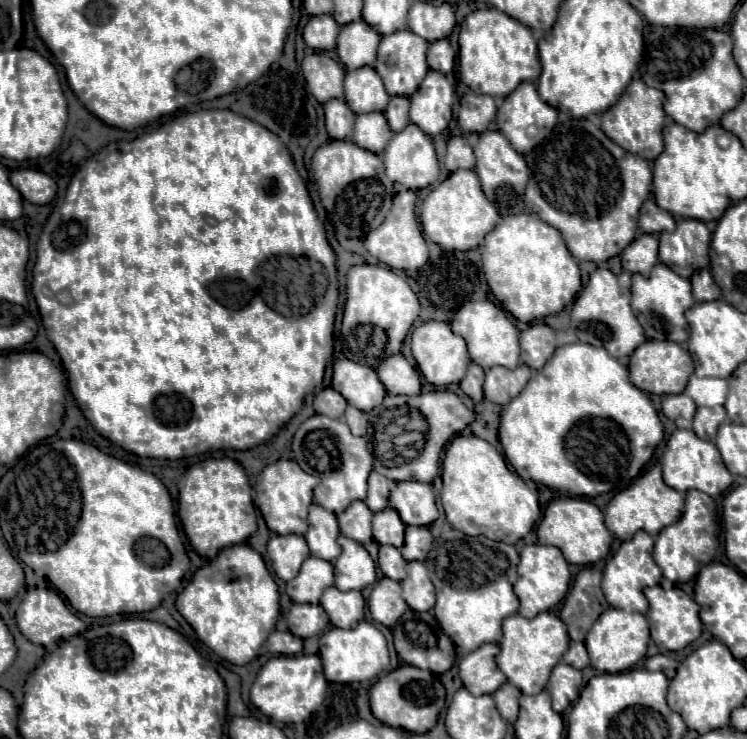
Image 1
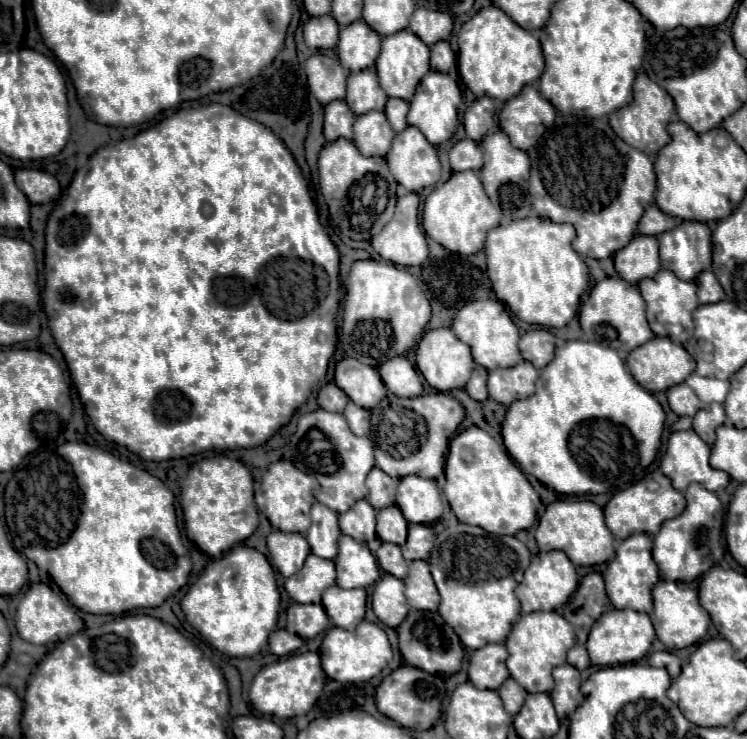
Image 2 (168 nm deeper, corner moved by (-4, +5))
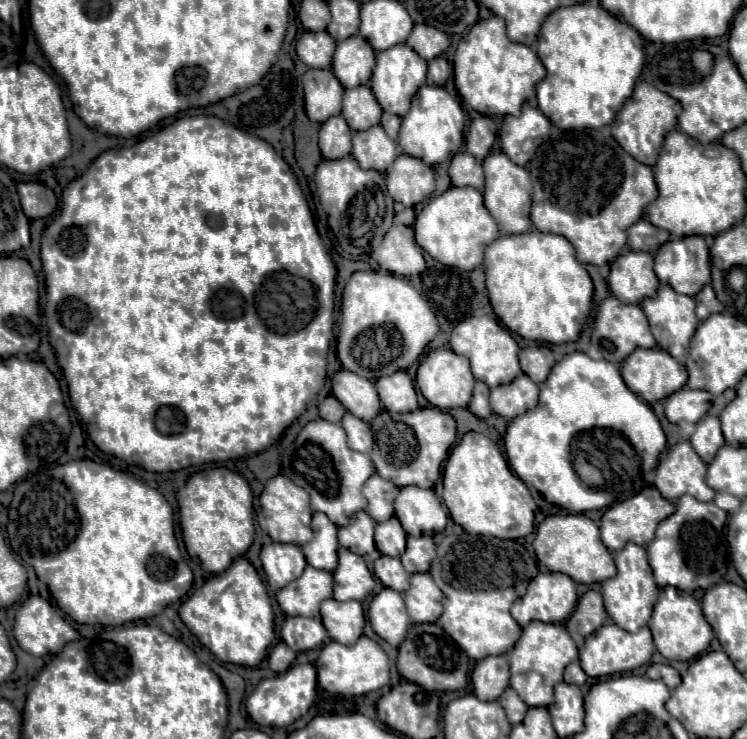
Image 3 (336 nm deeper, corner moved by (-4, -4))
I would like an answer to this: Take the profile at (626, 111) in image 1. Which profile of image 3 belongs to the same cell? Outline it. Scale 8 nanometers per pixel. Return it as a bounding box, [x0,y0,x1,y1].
[612,82,682,166]

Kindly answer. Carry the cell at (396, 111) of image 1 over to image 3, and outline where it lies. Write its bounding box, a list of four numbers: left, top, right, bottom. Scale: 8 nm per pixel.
[380,112,400,140]

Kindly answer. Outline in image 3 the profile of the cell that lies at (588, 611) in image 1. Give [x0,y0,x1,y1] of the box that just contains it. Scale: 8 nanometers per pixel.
[566,590,610,644]

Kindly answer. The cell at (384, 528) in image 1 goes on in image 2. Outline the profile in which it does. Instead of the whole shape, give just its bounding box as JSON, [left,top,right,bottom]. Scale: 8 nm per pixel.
[376,505,408,545]

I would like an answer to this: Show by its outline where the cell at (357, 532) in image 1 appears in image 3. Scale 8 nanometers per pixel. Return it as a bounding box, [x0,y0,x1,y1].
[338,512,376,556]

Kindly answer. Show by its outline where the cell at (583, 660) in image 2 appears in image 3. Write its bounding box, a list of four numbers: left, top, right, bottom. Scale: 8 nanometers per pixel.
[564,662,586,686]

